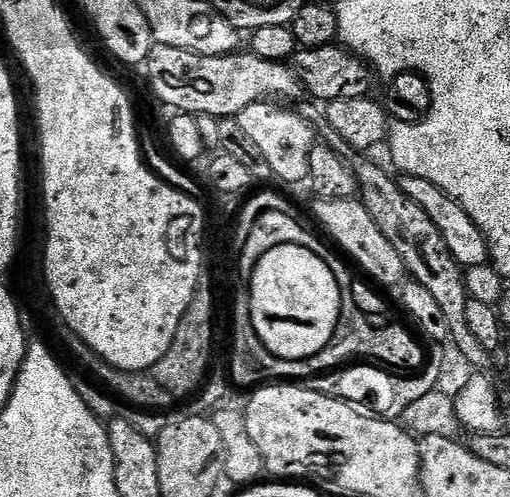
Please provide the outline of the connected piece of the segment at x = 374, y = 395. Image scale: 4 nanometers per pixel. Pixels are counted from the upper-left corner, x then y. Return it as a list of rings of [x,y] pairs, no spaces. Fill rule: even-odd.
[[[439,360],[430,364],[431,361],[418,370],[404,370],[380,366],[375,362],[355,362],[350,366],[320,375],[317,388],[327,396],[362,406],[384,420],[398,421],[405,414],[405,410],[413,406],[413,402],[418,402],[424,394],[436,391],[440,387],[439,379],[443,376],[443,364]]]

